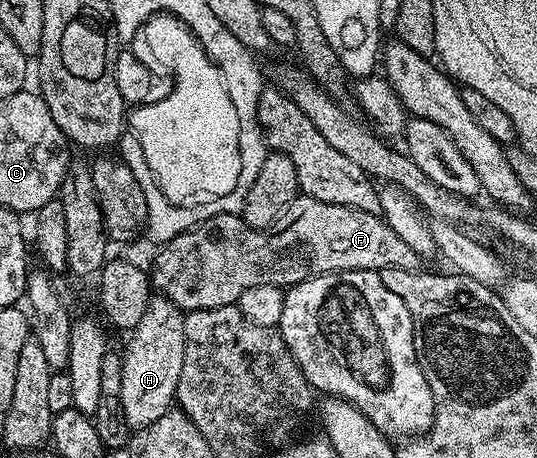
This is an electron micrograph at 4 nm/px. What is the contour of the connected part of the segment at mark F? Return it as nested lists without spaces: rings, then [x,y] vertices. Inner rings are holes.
[[[295,197],[286,210],[268,229],[248,227],[246,220],[237,213],[221,213],[204,219],[186,232],[176,235],[176,239],[165,242],[154,257],[154,269],[149,270],[153,288],[161,296],[167,297],[175,307],[183,311],[196,309],[218,309],[233,305],[248,291],[248,287],[276,285],[289,287],[298,285],[325,273],[343,273],[357,269],[384,271],[388,267],[415,269],[420,259],[392,227],[379,214],[360,211],[352,207],[340,207],[336,203],[320,203],[320,199]]]

